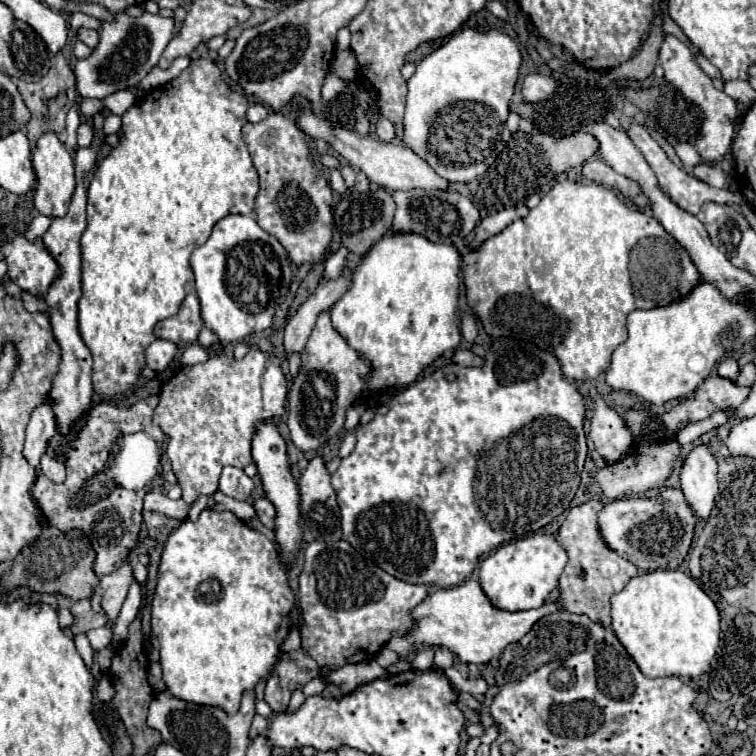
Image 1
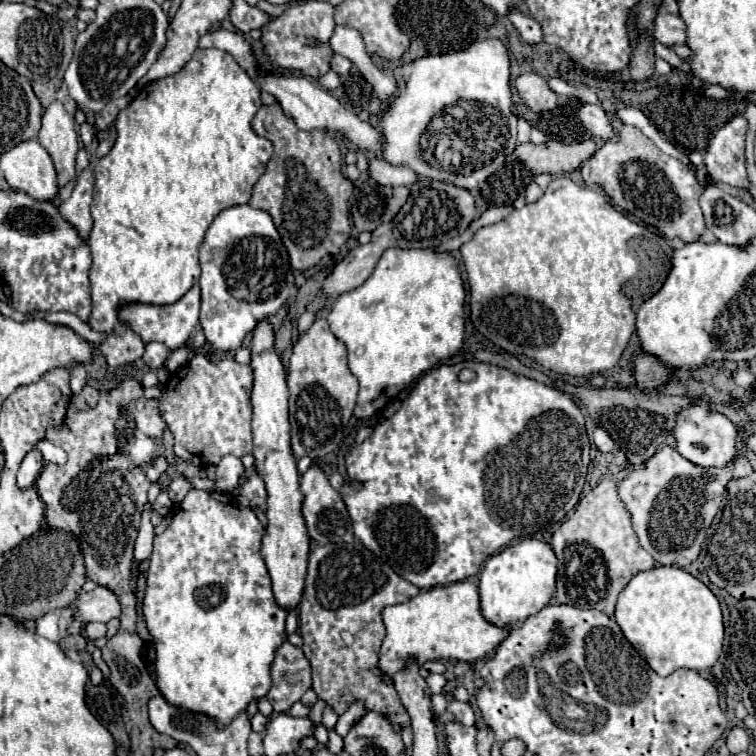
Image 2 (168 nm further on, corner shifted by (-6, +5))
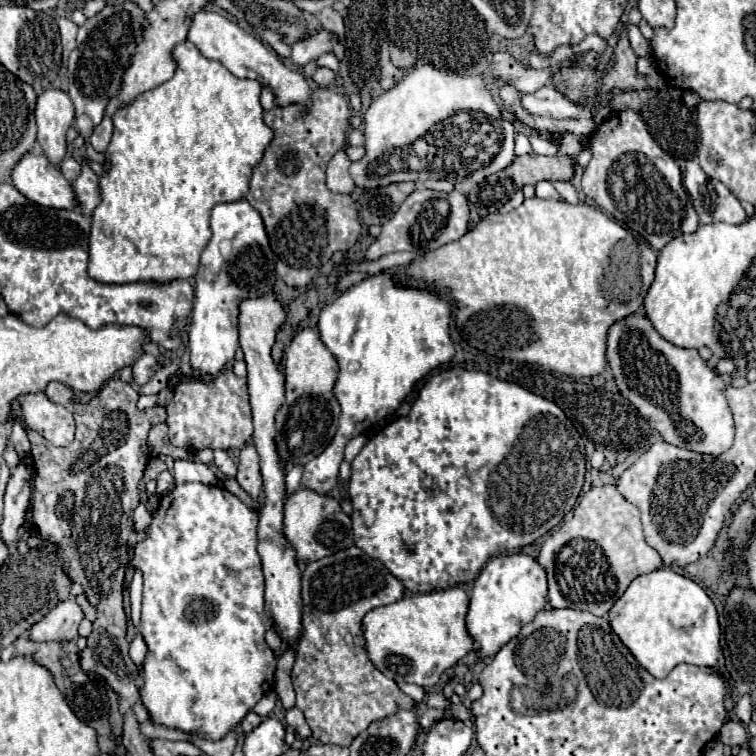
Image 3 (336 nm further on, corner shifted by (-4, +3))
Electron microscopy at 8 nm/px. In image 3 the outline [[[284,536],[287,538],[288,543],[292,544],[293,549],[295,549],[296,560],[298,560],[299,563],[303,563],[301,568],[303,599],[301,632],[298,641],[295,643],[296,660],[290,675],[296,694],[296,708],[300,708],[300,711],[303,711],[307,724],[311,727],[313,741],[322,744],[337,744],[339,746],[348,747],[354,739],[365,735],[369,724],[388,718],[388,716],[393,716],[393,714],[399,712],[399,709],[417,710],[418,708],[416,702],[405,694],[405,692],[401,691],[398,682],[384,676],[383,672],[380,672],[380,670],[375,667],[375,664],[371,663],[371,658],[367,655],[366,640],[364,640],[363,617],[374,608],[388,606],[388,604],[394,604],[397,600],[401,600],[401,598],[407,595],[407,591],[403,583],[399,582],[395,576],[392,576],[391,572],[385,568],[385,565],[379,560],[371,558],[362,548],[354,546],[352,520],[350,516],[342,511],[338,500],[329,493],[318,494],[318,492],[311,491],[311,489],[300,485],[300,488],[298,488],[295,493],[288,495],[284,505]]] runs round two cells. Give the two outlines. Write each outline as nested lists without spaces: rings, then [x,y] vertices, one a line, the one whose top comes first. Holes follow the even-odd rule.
[[[302,485],[295,493],[288,495],[285,502],[284,536],[287,538],[288,543],[292,544],[293,549],[295,549],[296,560],[303,564],[325,558],[325,556],[332,556],[339,551],[343,551],[344,548],[354,546],[352,520],[350,516],[342,511],[338,500],[329,493],[318,494],[318,492],[311,491],[311,489]]]
[[[358,546],[344,548],[332,556],[307,562],[303,564],[301,571],[301,632],[295,643],[296,660],[290,675],[296,694],[296,708],[303,711],[307,724],[311,727],[313,741],[348,747],[354,739],[365,735],[369,724],[393,716],[399,709],[418,708],[416,702],[401,691],[398,682],[384,676],[371,663],[364,640],[363,617],[374,608],[401,600],[407,595],[407,591],[385,565],[371,558]]]

